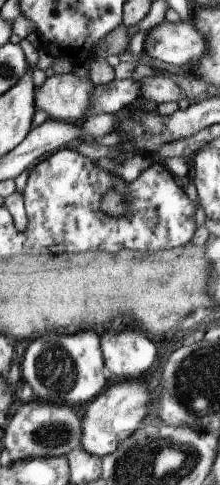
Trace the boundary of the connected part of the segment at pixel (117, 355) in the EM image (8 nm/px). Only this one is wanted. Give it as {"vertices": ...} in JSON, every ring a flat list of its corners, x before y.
{"vertices":[[138,330,104,332,100,336,104,366,114,378,127,381,142,376,156,358,154,344]]}

